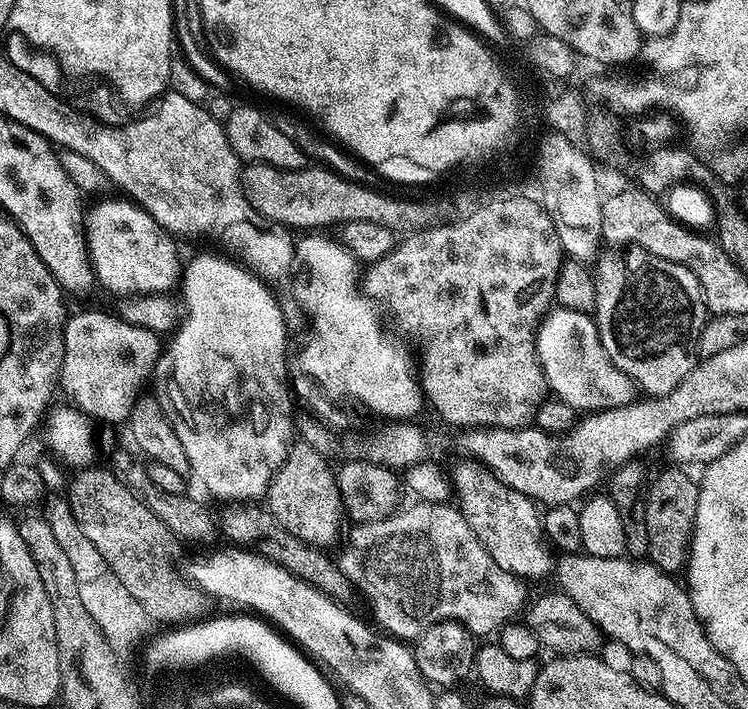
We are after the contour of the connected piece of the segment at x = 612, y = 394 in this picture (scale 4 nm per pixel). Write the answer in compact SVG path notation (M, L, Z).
M559 306L552 309L543 315L536 332L536 353L539 356L544 377L547 378L549 391L577 412L586 414L602 409L617 408L627 403L628 388L630 389L629 378L610 362L609 355L601 344L601 336L598 334L595 319L587 312L572 311Z

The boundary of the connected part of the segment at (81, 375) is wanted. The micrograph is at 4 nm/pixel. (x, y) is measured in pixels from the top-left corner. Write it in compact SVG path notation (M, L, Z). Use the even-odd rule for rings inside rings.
M76 312L64 321L64 361L60 367L59 387L69 396L71 407L81 410L93 421L105 420L108 424L123 425L134 402L142 394L144 383L156 371L162 351L161 337L142 326L130 326L114 314L104 312Z

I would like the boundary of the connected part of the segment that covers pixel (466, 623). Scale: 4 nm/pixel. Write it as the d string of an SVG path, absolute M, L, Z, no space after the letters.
M412 502L409 508L401 507L384 520L357 524L351 529L353 532L340 552L338 569L341 577L347 583L349 580L364 595L372 611L371 619L387 635L397 640L415 642L435 624L443 624L445 621L463 625L473 637L488 638L492 631L493 635L501 625L515 617L512 615L516 611L519 613L525 607L525 585L517 577L502 570L494 558L490 558L482 542L478 542L474 530L470 530L464 521L464 513L459 507L452 505L451 508L450 505L448 502Z

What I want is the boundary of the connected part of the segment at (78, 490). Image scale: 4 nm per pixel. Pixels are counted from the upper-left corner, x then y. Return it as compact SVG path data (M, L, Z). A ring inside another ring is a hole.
M81 467L75 473L77 476L68 484L66 501L69 510L72 511L73 520L77 523L78 530L82 530L82 533L90 538L94 546L104 552L104 558L114 564L116 572L126 582L128 589L132 590L144 602L146 610L152 616L162 618L169 626L182 626L203 617L206 608L204 603L206 602L202 591L190 584L185 586L172 571L168 570L168 547L174 543L169 529L165 528L161 520L142 501L137 500L136 495L107 467L96 467Z

